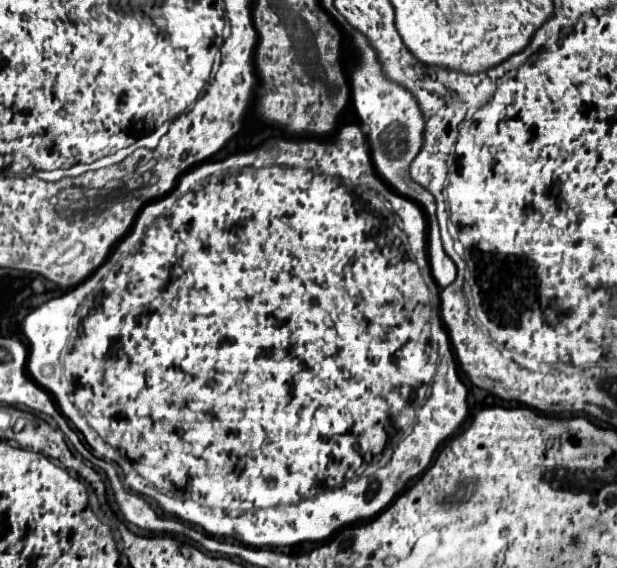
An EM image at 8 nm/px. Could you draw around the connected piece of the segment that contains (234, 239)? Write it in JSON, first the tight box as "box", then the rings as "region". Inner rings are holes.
{"box":[21,124,467,546],"region":[[[355,124],[341,126],[333,138],[271,140],[271,142],[265,144],[265,146],[259,146],[248,152],[232,154],[221,161],[206,161],[201,164],[201,166],[189,170],[189,172],[185,174],[185,178],[181,176],[181,180],[177,182],[173,192],[170,192],[159,200],[148,203],[139,214],[137,214],[132,228],[133,230],[130,230],[127,236],[120,241],[108,260],[105,260],[105,263],[103,263],[102,266],[99,266],[89,278],[83,280],[79,286],[75,286],[70,292],[63,296],[51,299],[49,302],[45,302],[43,306],[39,306],[37,310],[33,310],[33,314],[29,314],[29,316],[23,320],[21,328],[23,328],[23,334],[27,336],[27,342],[29,342],[29,360],[27,360],[27,372],[29,372],[29,376],[31,376],[41,388],[45,388],[45,390],[55,398],[55,402],[57,402],[59,410],[63,412],[63,416],[67,416],[67,418],[75,424],[75,428],[83,435],[93,455],[107,462],[117,462],[117,464],[121,466],[125,478],[129,480],[129,488],[131,488],[133,492],[137,492],[137,494],[143,494],[143,496],[147,496],[147,498],[159,502],[159,504],[165,508],[165,512],[175,514],[175,516],[181,518],[183,522],[201,526],[201,528],[203,528],[205,532],[209,532],[211,536],[231,538],[233,542],[239,542],[239,544],[245,544],[245,546],[293,546],[293,544],[299,544],[299,542],[323,542],[323,540],[327,540],[333,532],[337,532],[339,528],[343,528],[343,526],[347,526],[347,524],[353,524],[353,522],[359,522],[359,520],[373,518],[373,516],[377,516],[381,510],[385,510],[385,508],[391,504],[391,500],[393,500],[399,492],[403,492],[405,486],[407,486],[413,478],[417,478],[417,476],[431,464],[433,454],[437,452],[437,448],[459,432],[461,424],[463,424],[465,418],[467,418],[467,388],[465,388],[463,380],[459,378],[459,370],[457,370],[457,362],[452,352],[449,336],[440,318],[440,288],[431,274],[427,248],[425,247],[427,246],[427,218],[425,218],[423,210],[421,210],[415,202],[411,202],[411,200],[407,200],[405,196],[393,192],[393,190],[377,176],[377,172],[373,170],[371,154],[369,154],[369,150],[367,150],[367,146],[365,146],[365,138],[363,138],[363,132],[359,130],[359,126],[355,126]],[[125,308],[127,308],[127,312],[129,312],[129,318],[121,318],[121,316],[125,316],[125,314],[123,314]],[[431,380],[433,380],[433,386],[429,386],[429,392],[425,392],[425,398],[417,404],[417,388],[427,386]],[[411,408],[415,410],[415,424],[413,424],[413,428],[409,428],[409,432],[407,432],[399,442],[395,442],[393,454],[391,454],[391,460],[387,462],[387,466],[375,468],[375,466],[379,464],[381,456],[383,456],[383,450],[385,450],[387,442],[391,440],[389,434],[393,434],[393,432],[391,432],[393,426],[399,426],[399,424],[401,424],[401,426],[405,428],[405,426],[407,426],[405,422],[411,422],[411,416],[409,416]],[[363,472],[365,472],[365,492],[337,492],[339,488],[341,488],[341,490],[355,490],[355,488],[357,488],[357,490],[363,490]]]}

